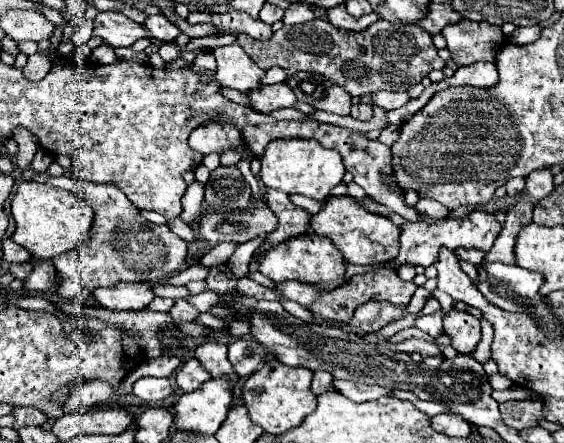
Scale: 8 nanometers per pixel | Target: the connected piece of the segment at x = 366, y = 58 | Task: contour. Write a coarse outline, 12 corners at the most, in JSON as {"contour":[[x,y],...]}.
{"contour":[[326,20],[236,42],[264,70],[318,72],[350,96],[442,70],[432,36]]}

